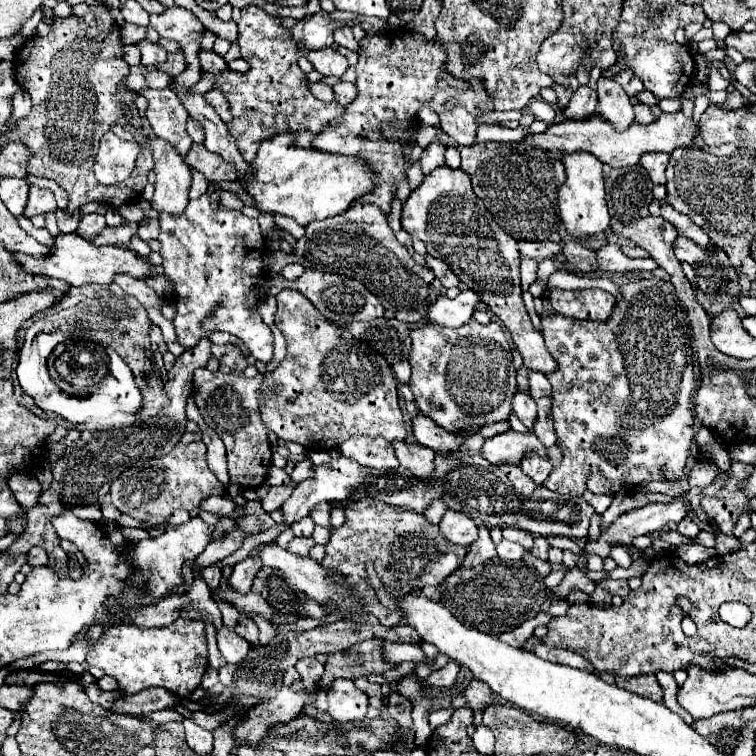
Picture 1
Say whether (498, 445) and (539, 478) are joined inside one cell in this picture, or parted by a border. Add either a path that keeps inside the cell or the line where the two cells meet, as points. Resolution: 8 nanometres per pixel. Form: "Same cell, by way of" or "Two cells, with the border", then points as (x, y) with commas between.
Two cells, with the border (520, 466), (522, 462), (522, 457), (526, 453), (534, 452), (539, 453), (540, 457), (546, 456)

